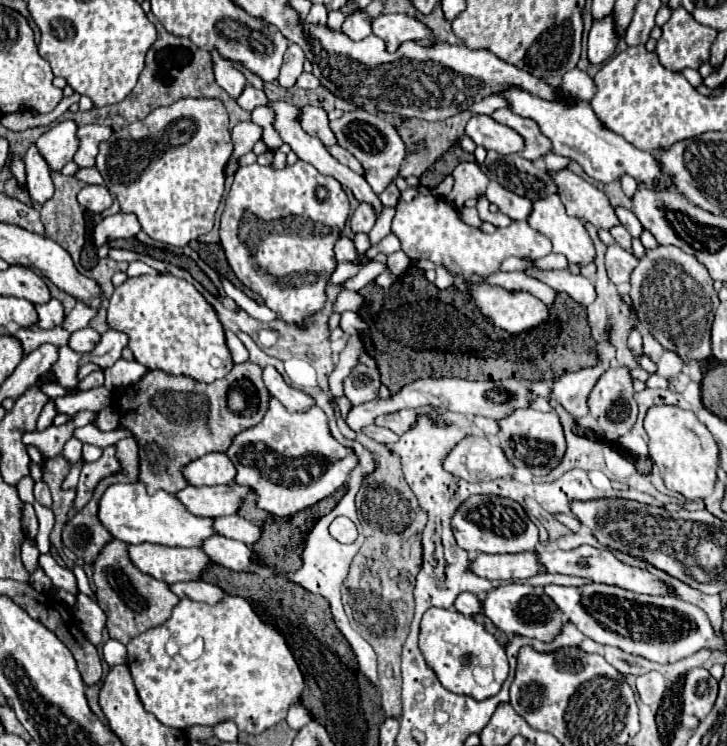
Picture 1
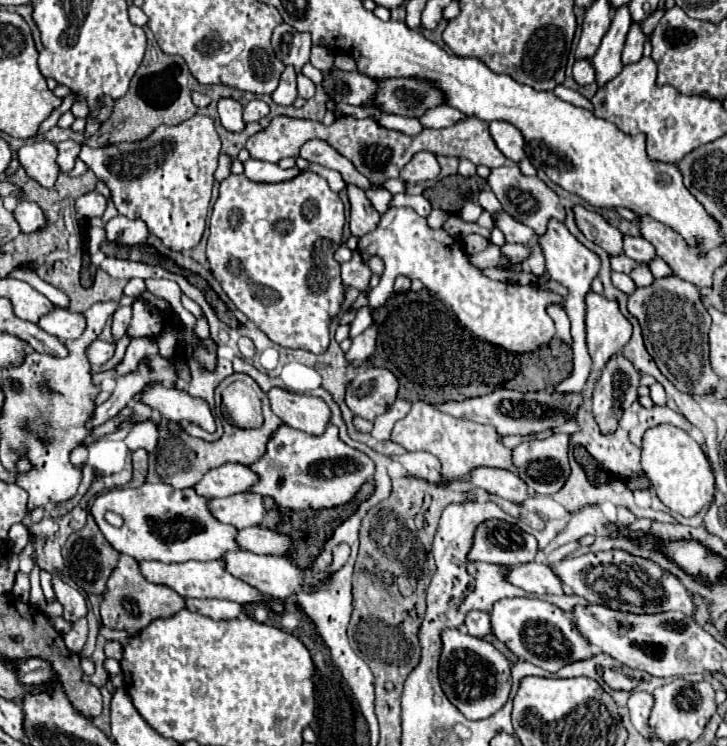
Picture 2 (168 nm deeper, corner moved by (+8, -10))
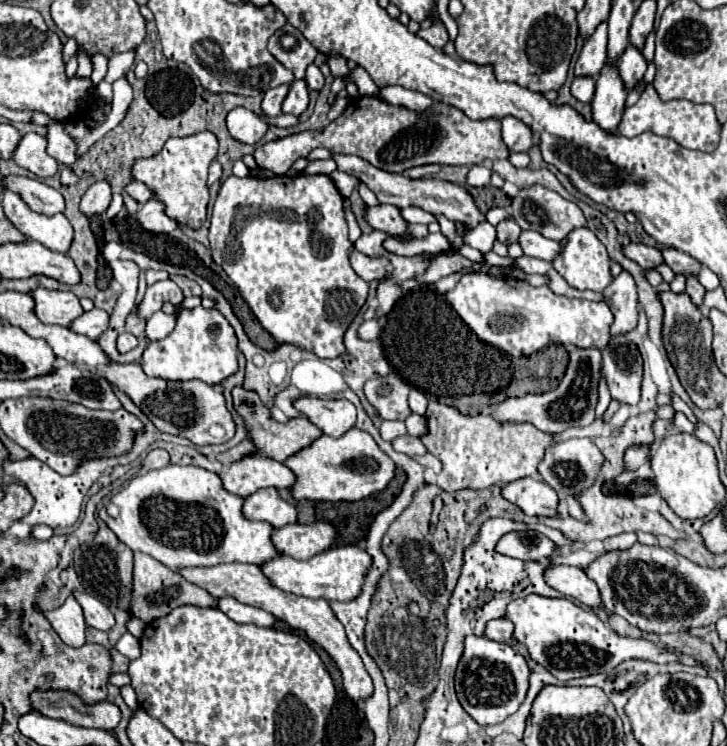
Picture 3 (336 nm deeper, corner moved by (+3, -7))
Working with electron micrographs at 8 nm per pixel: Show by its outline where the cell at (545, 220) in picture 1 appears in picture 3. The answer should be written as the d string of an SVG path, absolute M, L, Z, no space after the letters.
M580 227L580 229L574 229L572 233L568 233L568 237L562 241L560 255L552 261L552 267L566 279L568 285L572 285L576 289L590 289L590 291L602 293L604 287L612 279L612 275L610 275L610 257L606 253L606 247L586 227Z

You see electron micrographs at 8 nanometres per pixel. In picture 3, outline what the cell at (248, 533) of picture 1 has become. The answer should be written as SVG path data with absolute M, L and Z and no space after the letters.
M316 521L312 525L284 525L274 529L272 543L280 555L294 559L310 559L330 547L336 537L336 529L330 523Z

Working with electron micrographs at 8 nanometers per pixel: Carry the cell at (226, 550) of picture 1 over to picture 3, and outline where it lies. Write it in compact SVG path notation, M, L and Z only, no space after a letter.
M344 545L344 547L334 547L324 553L318 553L316 557L310 557L306 561L296 561L292 557L280 555L280 557L274 557L272 561L266 561L264 565L260 565L260 569L272 585L276 585L278 589L284 589L286 593L302 595L308 599L350 601L360 593L364 575L368 571L370 563L372 563L372 559L364 549L360 549L358 545Z

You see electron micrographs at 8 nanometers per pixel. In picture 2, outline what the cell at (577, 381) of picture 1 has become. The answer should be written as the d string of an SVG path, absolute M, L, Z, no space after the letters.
M589 292L585 296L585 304L587 304L587 318L585 318L585 326L587 326L587 346L589 346L589 354L593 358L593 368L591 368L591 376L587 380L587 388L583 390L585 398L591 398L593 392L593 384L597 374L603 370L603 364L607 364L607 360L611 356L615 356L615 352L621 352L623 346L629 342L631 338L631 322L621 314L619 310L619 302L617 300L609 300L603 294L595 294Z

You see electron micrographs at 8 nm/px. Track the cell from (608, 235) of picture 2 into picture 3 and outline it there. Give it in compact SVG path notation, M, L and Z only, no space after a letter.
M628 243L628 245L622 245L624 249L624 255L632 261L636 261L642 269L654 269L656 265L662 263L662 255L658 249L654 247L648 247L644 243Z

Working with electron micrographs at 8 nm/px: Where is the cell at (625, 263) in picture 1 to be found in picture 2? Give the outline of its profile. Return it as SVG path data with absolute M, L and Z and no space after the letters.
M613 272L613 284L619 288L619 290L623 290L623 292L627 292L627 294L631 294L633 290L635 290L635 282L631 280L631 276L627 276L627 274L619 274L619 272Z

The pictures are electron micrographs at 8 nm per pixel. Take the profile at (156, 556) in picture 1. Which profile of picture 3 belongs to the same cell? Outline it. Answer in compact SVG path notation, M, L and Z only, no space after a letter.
M248 563L178 569L178 573L186 581L190 581L190 583L206 589L208 593L212 593L214 597L234 597L240 603L254 605L254 607L260 607L260 609L272 613L276 619L288 623L292 629L304 631L308 635L308 639L312 639L314 643L318 643L320 647L324 647L328 651L328 655L334 659L334 663L342 671L344 689L346 689L346 693L348 693L350 699L354 699L354 701L366 699L372 693L372 679L366 673L360 655L350 647L350 643L346 639L346 633L344 633L344 625L334 617L328 601L324 601L324 599L298 597L298 595L286 593L286 591L282 591L278 587L272 587L268 583L268 579L262 575L262 571L258 569L258 565L248 565Z

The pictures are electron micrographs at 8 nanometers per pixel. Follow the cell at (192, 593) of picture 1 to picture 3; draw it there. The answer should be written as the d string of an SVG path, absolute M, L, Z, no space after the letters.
M232 597L218 599L216 609L226 613L236 623L254 623L254 625L260 625L260 627L272 627L274 621L276 621L276 617L266 613L264 609L258 609L258 607L252 607L252 605L244 605L244 603L240 603L240 601L232 599Z

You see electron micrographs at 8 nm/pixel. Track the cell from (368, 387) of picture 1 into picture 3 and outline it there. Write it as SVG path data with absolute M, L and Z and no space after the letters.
M390 373L386 377L376 375L368 379L364 385L364 393L380 419L404 421L412 413L406 401L410 385L396 377L396 373Z

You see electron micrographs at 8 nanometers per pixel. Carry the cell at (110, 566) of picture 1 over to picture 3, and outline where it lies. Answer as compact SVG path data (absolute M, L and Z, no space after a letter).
M134 553L134 577L132 577L132 601L130 601L130 615L150 623L154 619L160 619L168 615L172 609L180 605L198 605L198 607L216 607L216 597L206 593L202 587L188 583L182 579L176 571L168 569L154 557L148 557L144 553Z

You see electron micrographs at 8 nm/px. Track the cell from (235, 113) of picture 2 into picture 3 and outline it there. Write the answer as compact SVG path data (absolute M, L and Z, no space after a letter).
M246 107L232 109L226 117L226 125L234 139L238 139L242 143L250 143L250 145L258 143L268 129L268 123Z

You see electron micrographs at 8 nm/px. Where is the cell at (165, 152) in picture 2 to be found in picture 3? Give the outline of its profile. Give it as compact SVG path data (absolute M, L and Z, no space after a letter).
M200 131L192 137L170 137L164 149L148 159L136 159L132 163L132 179L150 187L154 199L164 205L164 213L172 217L180 227L200 229L206 221L208 207L208 167L218 155L218 141L212 131Z

